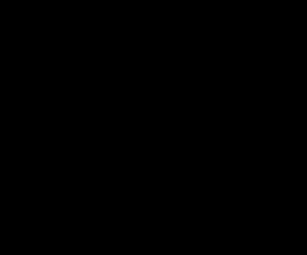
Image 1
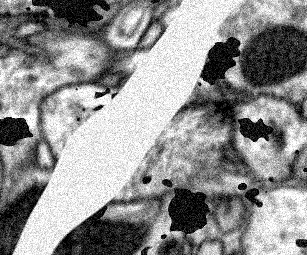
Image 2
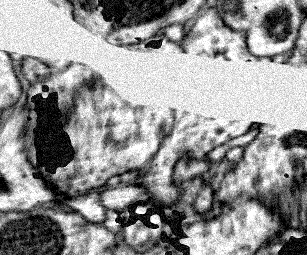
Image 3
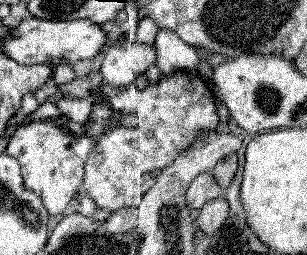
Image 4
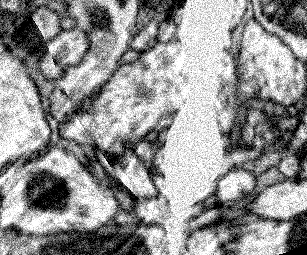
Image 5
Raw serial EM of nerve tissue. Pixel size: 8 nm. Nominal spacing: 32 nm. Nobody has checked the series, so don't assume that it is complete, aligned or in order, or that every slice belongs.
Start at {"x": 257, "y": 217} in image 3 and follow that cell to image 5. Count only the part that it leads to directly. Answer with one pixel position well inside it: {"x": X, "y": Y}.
{"x": 290, "y": 199}

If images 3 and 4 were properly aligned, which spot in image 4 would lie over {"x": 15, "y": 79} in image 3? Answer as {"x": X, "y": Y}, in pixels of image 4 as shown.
{"x": 250, "y": 155}

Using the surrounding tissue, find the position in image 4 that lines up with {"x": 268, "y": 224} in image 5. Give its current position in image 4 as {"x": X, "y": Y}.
{"x": 102, "y": 17}

